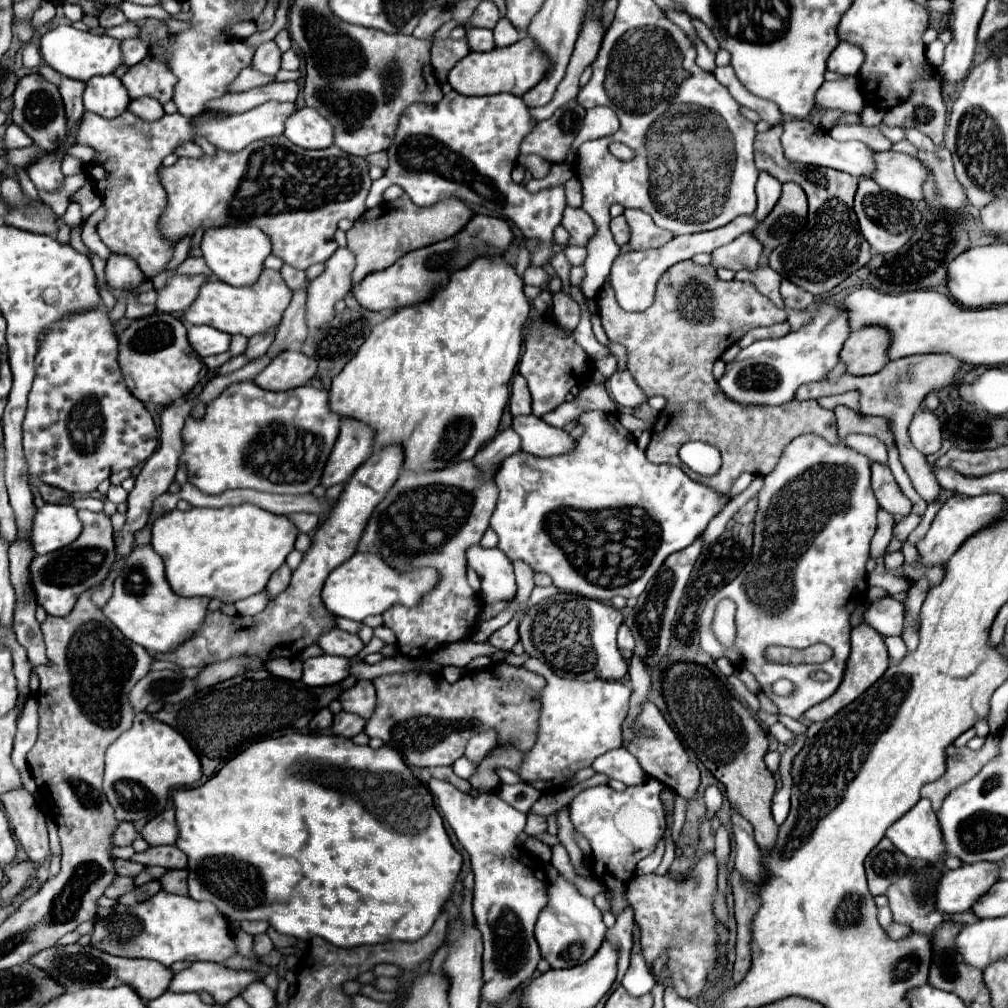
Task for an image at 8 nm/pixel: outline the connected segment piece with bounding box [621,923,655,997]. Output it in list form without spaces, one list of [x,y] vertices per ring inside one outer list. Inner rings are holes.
[[[635,923],[633,927],[633,949],[631,949],[631,963],[629,969],[621,981],[621,985],[627,989],[629,995],[633,997],[641,997],[645,993],[649,993],[655,985],[655,977],[649,973],[649,965],[643,959],[643,951],[641,951],[641,933],[639,933],[639,925]]]

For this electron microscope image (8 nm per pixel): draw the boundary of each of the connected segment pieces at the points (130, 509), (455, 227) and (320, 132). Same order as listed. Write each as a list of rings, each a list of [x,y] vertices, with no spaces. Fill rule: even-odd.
[[[185,401],[185,403],[179,403],[179,405],[171,405],[171,407],[167,407],[161,413],[161,443],[159,443],[159,449],[145,461],[141,473],[137,475],[135,487],[129,493],[129,499],[127,499],[127,521],[125,521],[125,525],[117,533],[113,533],[115,563],[119,563],[123,557],[127,557],[131,553],[133,541],[135,541],[135,533],[139,529],[143,529],[147,525],[147,521],[149,521],[149,511],[151,511],[153,499],[163,495],[169,489],[169,485],[173,483],[173,479],[175,479],[177,465],[179,465],[179,455],[181,455],[181,449],[183,449],[181,427],[183,427],[183,421],[187,419],[187,415],[191,413],[193,405],[195,405],[195,401]],[[163,425],[165,425],[165,431],[163,431]]]
[[[401,195],[395,201],[385,201],[375,209],[369,209],[363,217],[353,223],[353,227],[347,231],[347,247],[355,253],[357,265],[353,271],[353,281],[357,283],[371,271],[381,271],[389,265],[393,265],[399,257],[413,249],[421,249],[433,243],[439,243],[443,239],[449,239],[451,235],[459,233],[467,221],[471,219],[473,211],[459,199],[443,199],[431,207],[415,207],[407,195]]]
[[[303,107],[287,119],[285,137],[305,149],[327,149],[333,145],[333,127],[319,111]]]

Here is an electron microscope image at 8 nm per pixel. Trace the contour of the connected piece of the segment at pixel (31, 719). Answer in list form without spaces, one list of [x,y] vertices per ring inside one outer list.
[[[29,697],[23,707],[23,713],[17,721],[17,733],[15,733],[15,741],[13,741],[13,765],[21,771],[23,781],[27,783],[25,789],[39,799],[37,785],[35,785],[35,781],[29,773],[27,761],[25,761],[29,749],[35,745],[35,739],[37,739],[37,701],[35,701],[35,697]]]

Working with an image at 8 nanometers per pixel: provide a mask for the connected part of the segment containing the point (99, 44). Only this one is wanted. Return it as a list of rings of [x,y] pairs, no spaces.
[[[59,25],[55,29],[49,29],[41,37],[41,57],[51,69],[59,71],[63,77],[85,83],[95,75],[109,75],[115,67],[121,65],[119,43],[121,41],[111,39],[107,35],[95,35],[89,31],[79,31],[71,25]]]

